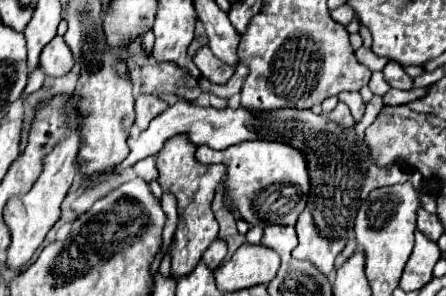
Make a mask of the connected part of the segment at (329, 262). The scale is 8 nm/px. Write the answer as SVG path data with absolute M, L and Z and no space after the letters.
M179 100L171 108L167 108L163 114L153 118L149 128L141 130L137 138L129 136L131 154L119 166L115 166L115 172L123 172L125 168L131 168L135 166L135 162L147 156L155 156L163 148L163 144L175 134L187 134L191 142L209 144L215 150L239 144L243 140L279 140L303 150L309 162L311 192L309 192L307 208L301 212L295 224L299 244L293 250L293 256L297 260L309 260L325 276L331 274L337 254L345 248L351 236L355 210L359 208L359 202L363 202L363 198L367 198L367 194L379 186L409 182L415 178L415 170L399 162L387 168L373 166L367 154L367 146L365 144L357 146L355 132L341 128L333 122L327 122L323 116L317 116L311 110L281 108L273 112L255 114L243 106L237 110L233 108L215 110L215 108L201 108L195 102L187 102L187 100Z

